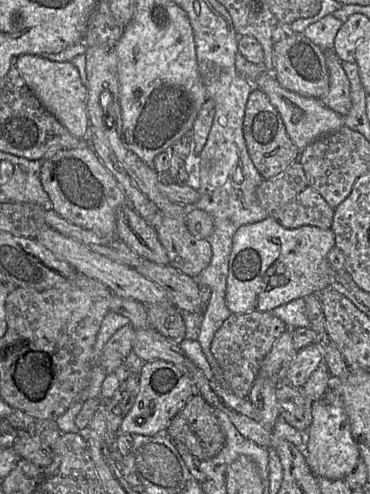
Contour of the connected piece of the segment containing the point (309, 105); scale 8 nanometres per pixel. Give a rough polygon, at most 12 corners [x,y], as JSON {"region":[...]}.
{"region":[[273,73],[253,81],[300,150],[344,125],[321,99],[282,87]]}

